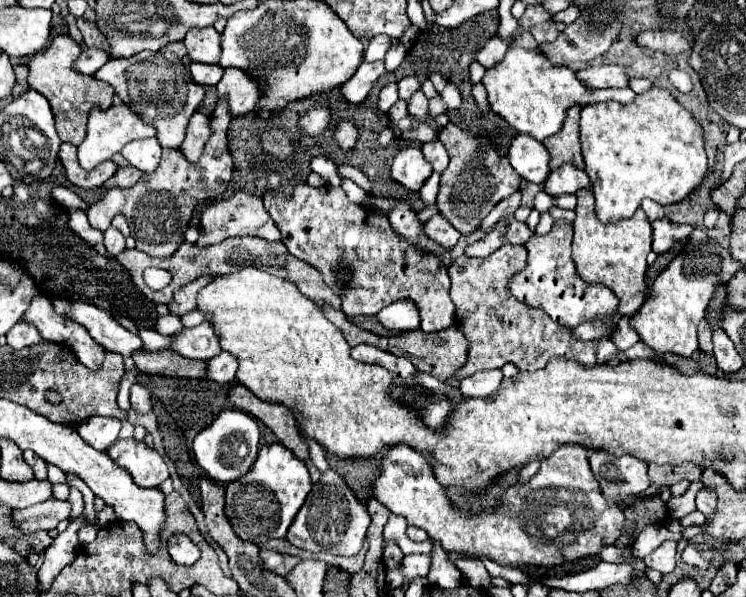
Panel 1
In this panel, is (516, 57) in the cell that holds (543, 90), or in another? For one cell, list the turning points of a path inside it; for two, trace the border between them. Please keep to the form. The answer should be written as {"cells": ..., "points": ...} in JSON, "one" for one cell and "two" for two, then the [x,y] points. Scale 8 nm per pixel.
{"cells":"one","points":[[533,73]]}

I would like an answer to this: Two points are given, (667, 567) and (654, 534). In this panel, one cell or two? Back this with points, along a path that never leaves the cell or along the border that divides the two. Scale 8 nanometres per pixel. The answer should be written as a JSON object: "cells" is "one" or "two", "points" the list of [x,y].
{"cells":"two","points":[[643,560],[645,557],[647,557],[647,555],[650,555],[657,547],[659,547],[659,545],[662,545],[665,541],[671,540],[677,542]]}

